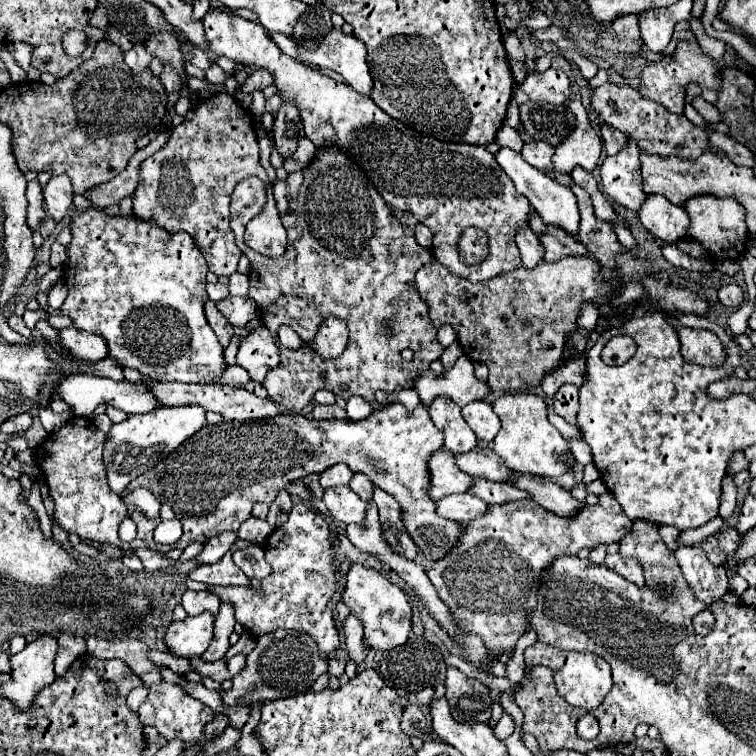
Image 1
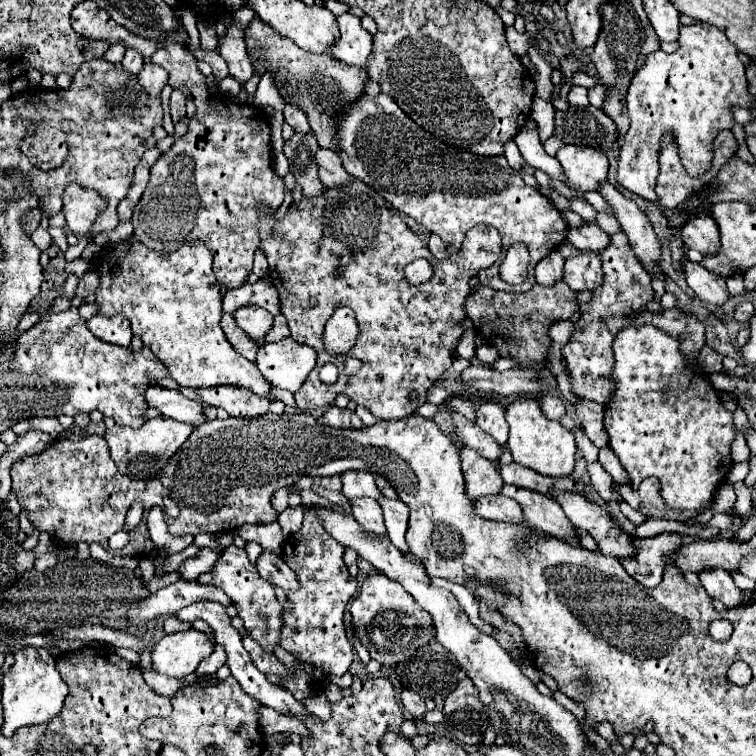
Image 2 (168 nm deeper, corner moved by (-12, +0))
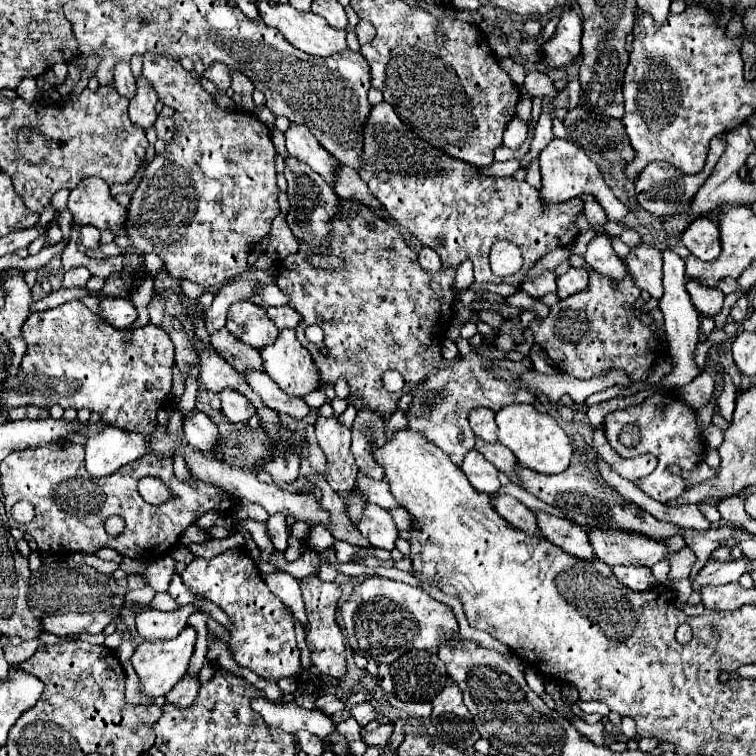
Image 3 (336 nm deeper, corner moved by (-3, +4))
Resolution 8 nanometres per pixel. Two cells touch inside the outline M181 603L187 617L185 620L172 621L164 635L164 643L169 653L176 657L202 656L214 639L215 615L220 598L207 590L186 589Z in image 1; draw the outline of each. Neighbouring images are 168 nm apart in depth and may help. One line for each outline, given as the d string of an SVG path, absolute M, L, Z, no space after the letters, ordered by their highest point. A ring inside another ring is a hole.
M188 590L183 592L181 598L182 607L185 608L187 616L197 616L201 612L212 612L217 615L220 606L220 598L207 590Z
M212 612L187 616L185 620L172 621L164 635L164 643L169 653L176 657L202 656L214 639L214 628L215 615Z

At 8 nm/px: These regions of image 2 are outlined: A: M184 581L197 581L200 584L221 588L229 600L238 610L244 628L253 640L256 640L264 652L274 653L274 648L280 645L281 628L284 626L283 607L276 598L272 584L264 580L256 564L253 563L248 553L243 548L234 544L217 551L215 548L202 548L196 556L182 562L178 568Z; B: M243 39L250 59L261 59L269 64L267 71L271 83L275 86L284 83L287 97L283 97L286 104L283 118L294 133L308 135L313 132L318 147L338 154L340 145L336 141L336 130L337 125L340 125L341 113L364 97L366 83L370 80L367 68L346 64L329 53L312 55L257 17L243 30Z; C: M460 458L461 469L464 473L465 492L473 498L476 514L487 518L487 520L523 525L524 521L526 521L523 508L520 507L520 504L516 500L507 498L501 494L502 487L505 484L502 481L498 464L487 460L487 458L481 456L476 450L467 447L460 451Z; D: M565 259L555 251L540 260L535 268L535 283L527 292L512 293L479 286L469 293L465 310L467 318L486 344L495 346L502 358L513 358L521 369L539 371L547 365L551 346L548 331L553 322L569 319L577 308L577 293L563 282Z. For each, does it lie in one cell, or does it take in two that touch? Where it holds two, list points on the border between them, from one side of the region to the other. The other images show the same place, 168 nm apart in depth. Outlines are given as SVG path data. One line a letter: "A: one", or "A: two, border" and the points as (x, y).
A: two, border (221, 551), (217, 560), (197, 580)
B: two, border (286, 104), (291, 103), (304, 113), (311, 131)
C: two, border (500, 494), (484, 495), (473, 500)
D: two, border (561, 280), (550, 286), (535, 283)

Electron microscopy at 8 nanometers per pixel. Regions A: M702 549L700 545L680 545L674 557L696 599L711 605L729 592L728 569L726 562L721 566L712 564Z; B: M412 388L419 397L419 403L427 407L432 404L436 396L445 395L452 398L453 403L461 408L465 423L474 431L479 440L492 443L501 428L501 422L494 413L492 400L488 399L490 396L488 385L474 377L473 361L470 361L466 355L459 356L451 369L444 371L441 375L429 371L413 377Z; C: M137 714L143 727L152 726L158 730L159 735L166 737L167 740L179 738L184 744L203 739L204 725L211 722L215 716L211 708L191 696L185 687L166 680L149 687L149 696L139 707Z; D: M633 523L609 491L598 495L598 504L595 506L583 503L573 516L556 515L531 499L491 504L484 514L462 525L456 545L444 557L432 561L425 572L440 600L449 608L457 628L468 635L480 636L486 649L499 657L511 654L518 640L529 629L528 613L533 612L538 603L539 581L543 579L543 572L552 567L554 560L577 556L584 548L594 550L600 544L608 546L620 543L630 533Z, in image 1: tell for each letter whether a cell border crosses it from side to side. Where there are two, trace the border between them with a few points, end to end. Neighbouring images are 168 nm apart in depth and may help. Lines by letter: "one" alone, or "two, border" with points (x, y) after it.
A: one
B: two, border (488, 399), (474, 400), (461, 408)
C: one
D: one

